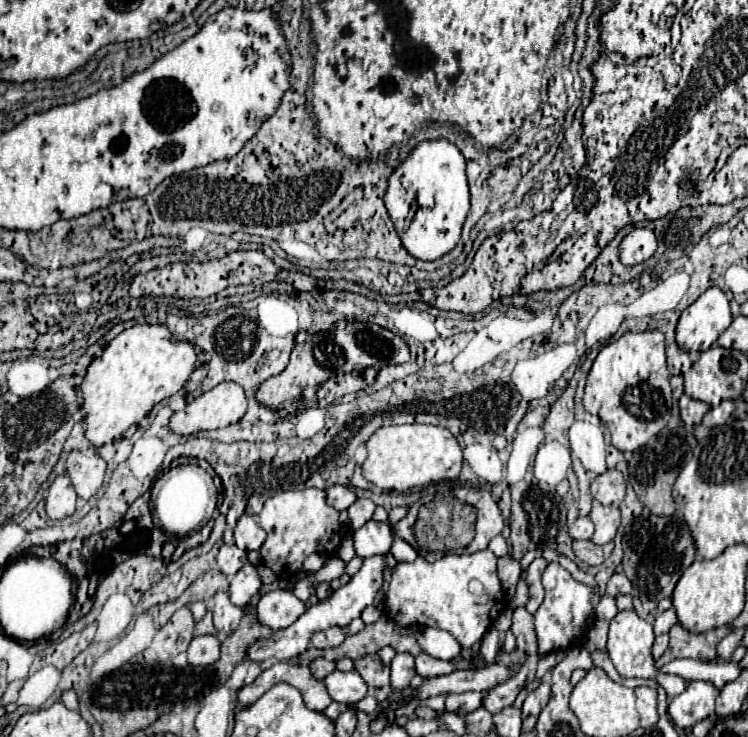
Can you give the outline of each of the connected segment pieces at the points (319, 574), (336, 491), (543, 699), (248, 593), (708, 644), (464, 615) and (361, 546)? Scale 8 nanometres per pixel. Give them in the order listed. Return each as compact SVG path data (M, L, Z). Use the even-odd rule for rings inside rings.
M327 556L321 570L315 572L315 582L331 582L345 572L345 562L339 556Z
M341 484L329 486L329 488L325 488L325 492L327 492L327 504L333 506L335 510L347 510L357 500L355 492Z
M543 682L537 690L533 690L527 698L525 698L525 702L523 702L523 706L521 706L521 712L523 712L523 718L527 718L527 716L539 716L539 712L547 706L547 700L549 700L549 694L551 694L551 686L547 684L547 682Z
M245 564L231 580L229 580L229 598L235 606L245 606L261 588L261 580L257 568Z
M675 624L669 630L671 644L667 652L655 662L655 668L659 670L663 664L675 660L675 658L693 658L693 660L715 660L715 648L719 640L723 640L731 632L731 626L721 626L705 634L691 634L681 624Z
M479 550L473 554L447 554L435 562L427 562L417 556L415 562L397 562L391 574L389 590L385 594L385 614L399 626L433 626L447 630L463 648L479 644L483 634L493 626L495 618L505 610L507 598L497 578L497 558L491 550Z
M369 520L365 526L361 526L355 534L355 552L361 558L369 558L369 556L377 556L377 554L387 554L391 544L393 544L393 532L391 532L391 524L387 522L375 522Z

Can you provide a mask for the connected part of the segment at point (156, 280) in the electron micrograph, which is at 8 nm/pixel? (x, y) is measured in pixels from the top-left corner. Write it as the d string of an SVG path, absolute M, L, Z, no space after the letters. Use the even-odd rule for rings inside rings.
M261 250L257 252L231 252L225 258L209 262L175 262L165 268L155 268L147 274L137 274L131 282L131 296L175 296L175 298L207 298L221 292L227 286L237 284L263 284L279 278L281 268L273 264Z

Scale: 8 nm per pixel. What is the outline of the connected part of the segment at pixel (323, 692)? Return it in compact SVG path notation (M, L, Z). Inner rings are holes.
M277 662L271 668L263 670L251 684L247 684L239 690L239 694L237 694L239 706L253 704L277 682L287 682L287 684L295 686L301 692L307 708L311 708L311 710L323 712L333 702L325 684L311 674L309 666L291 664L291 662Z

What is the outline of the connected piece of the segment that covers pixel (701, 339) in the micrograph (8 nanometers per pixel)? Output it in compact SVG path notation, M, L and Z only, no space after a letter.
M721 288L705 290L681 312L677 322L677 346L683 352L707 350L731 324L729 300Z

